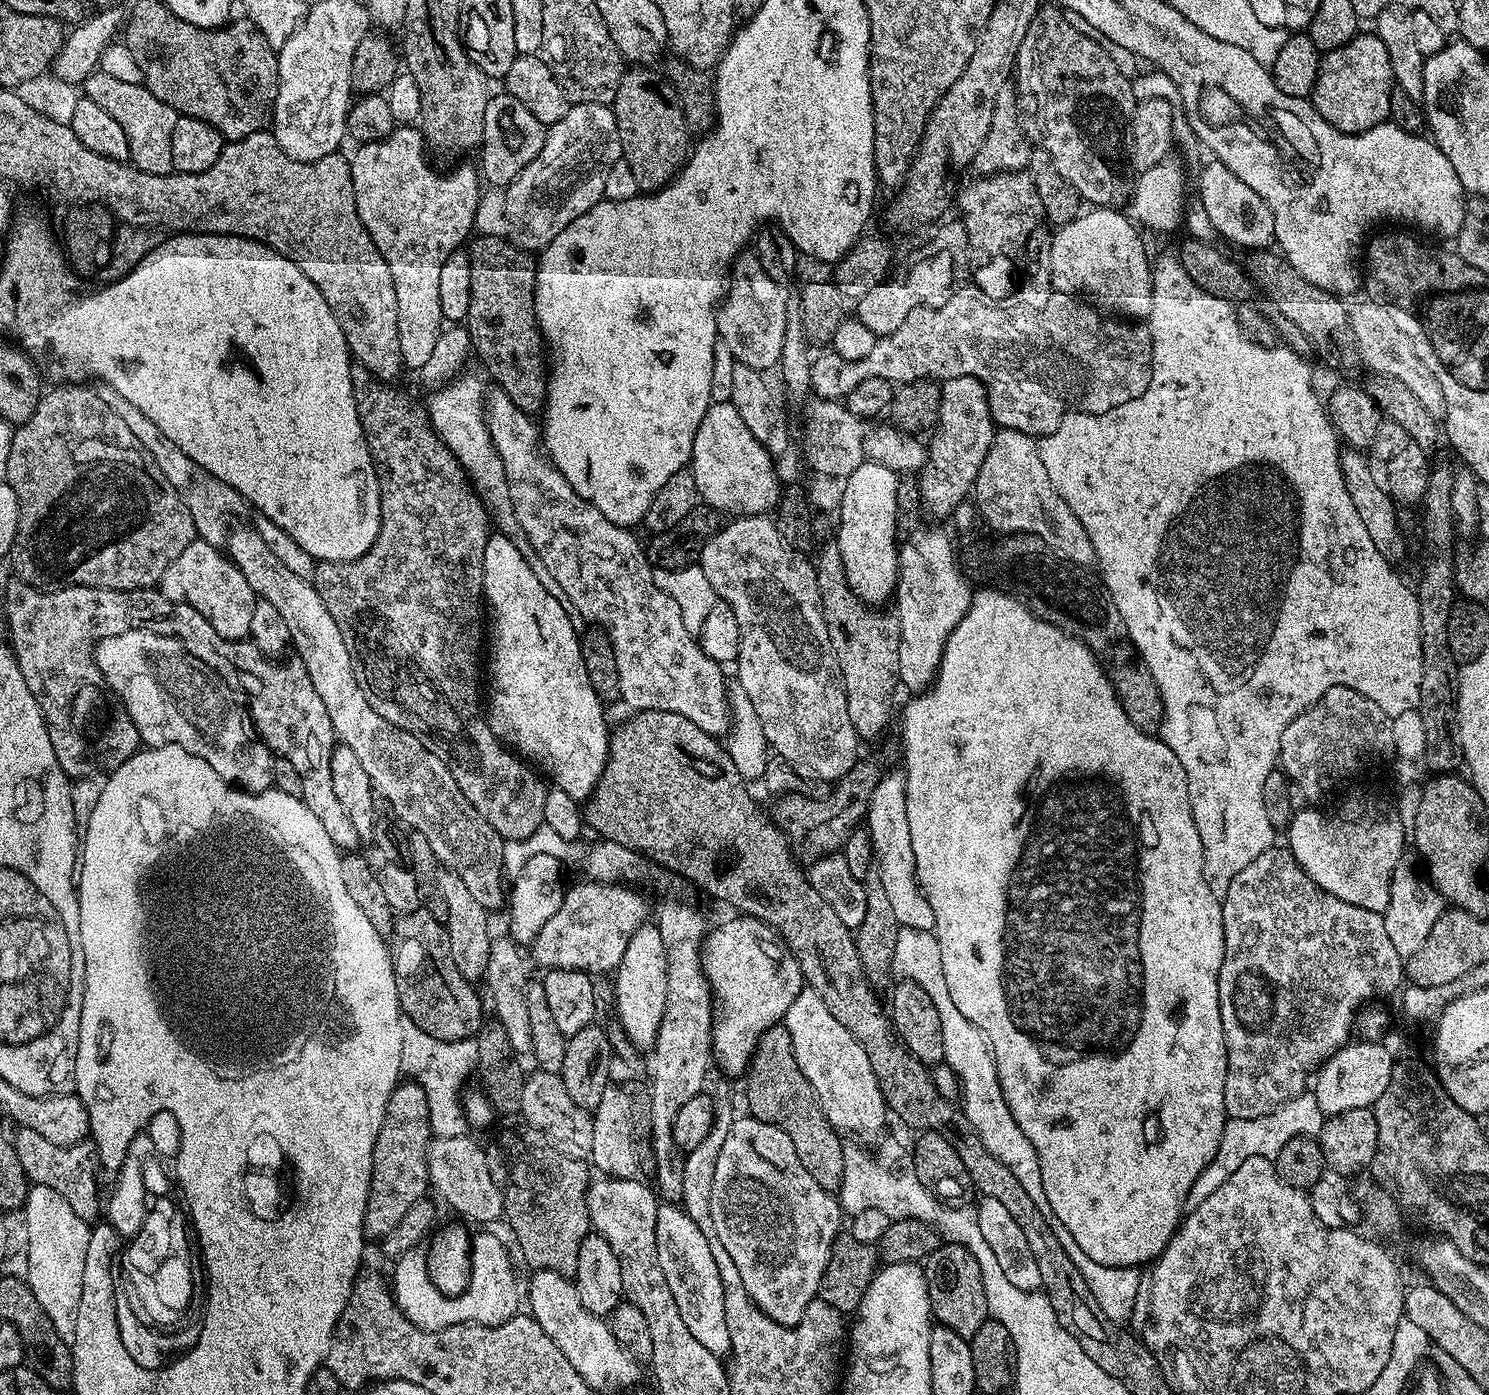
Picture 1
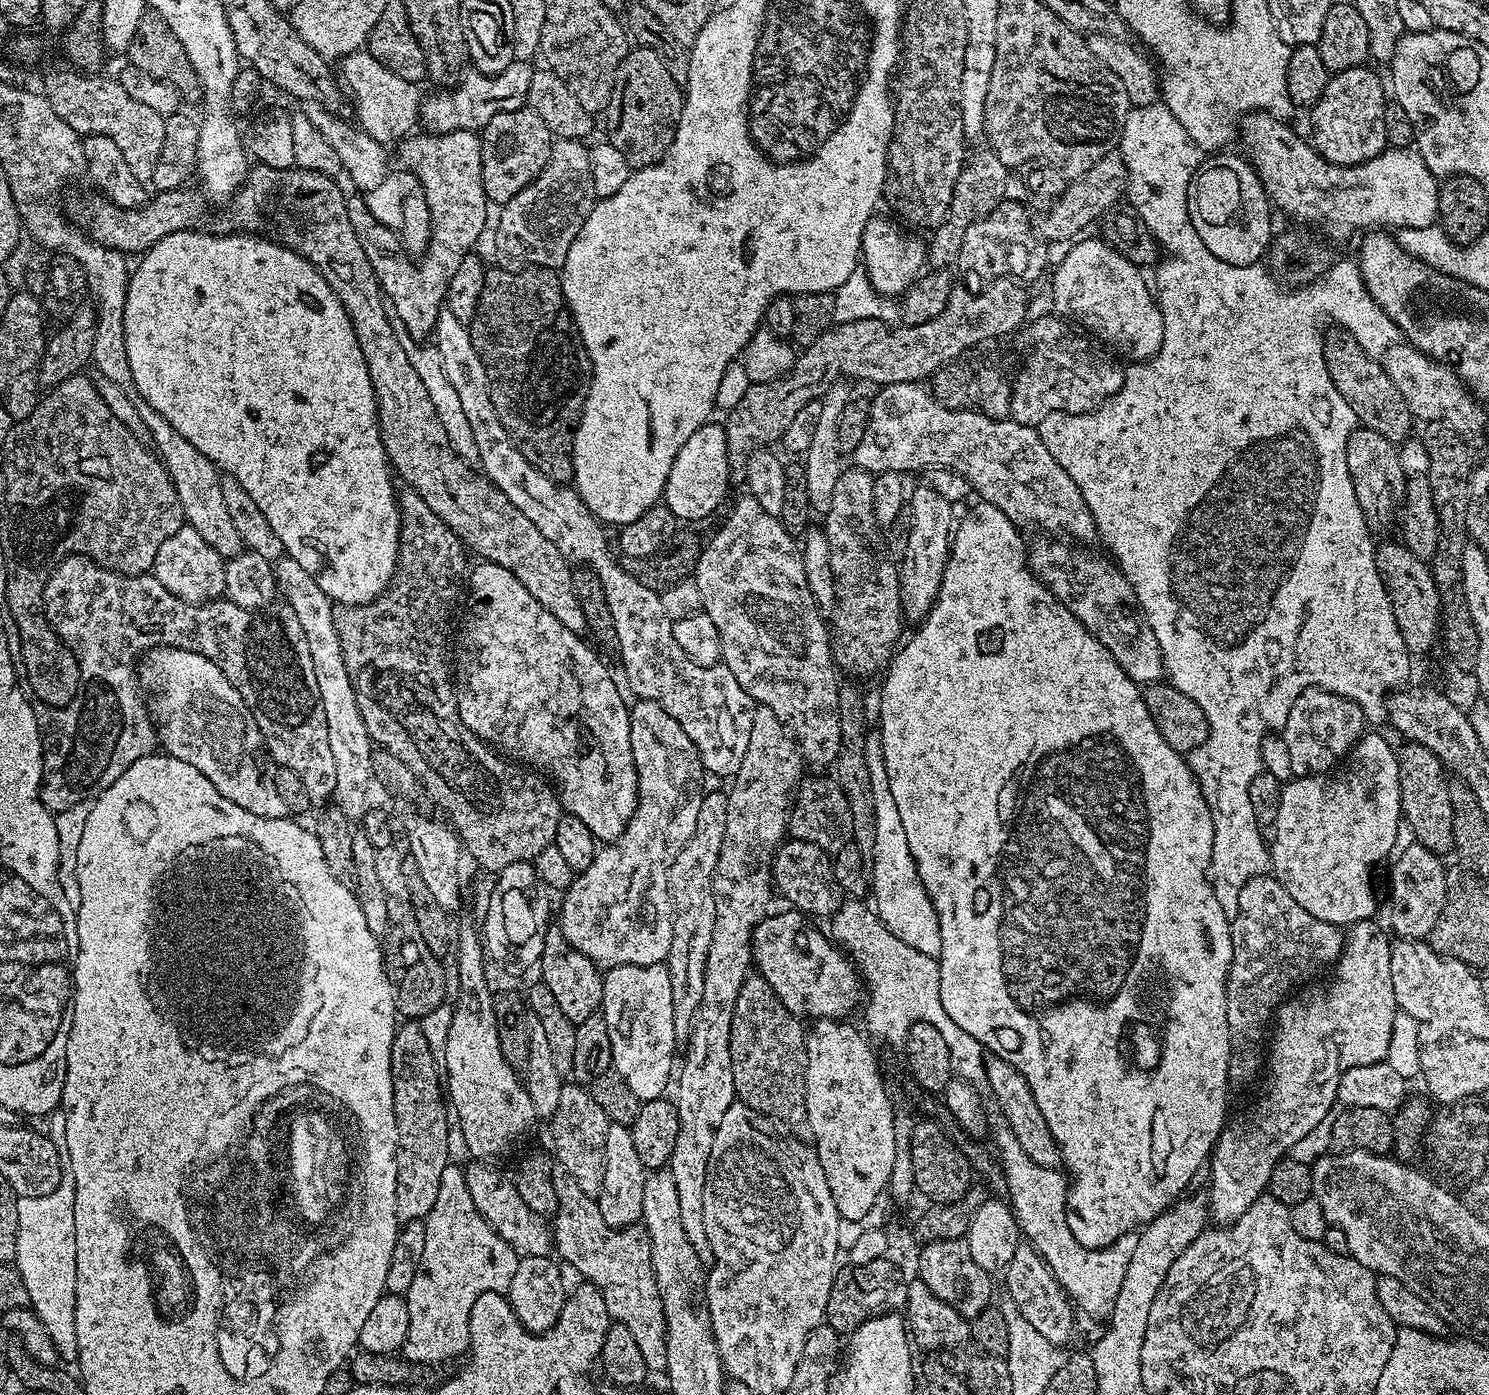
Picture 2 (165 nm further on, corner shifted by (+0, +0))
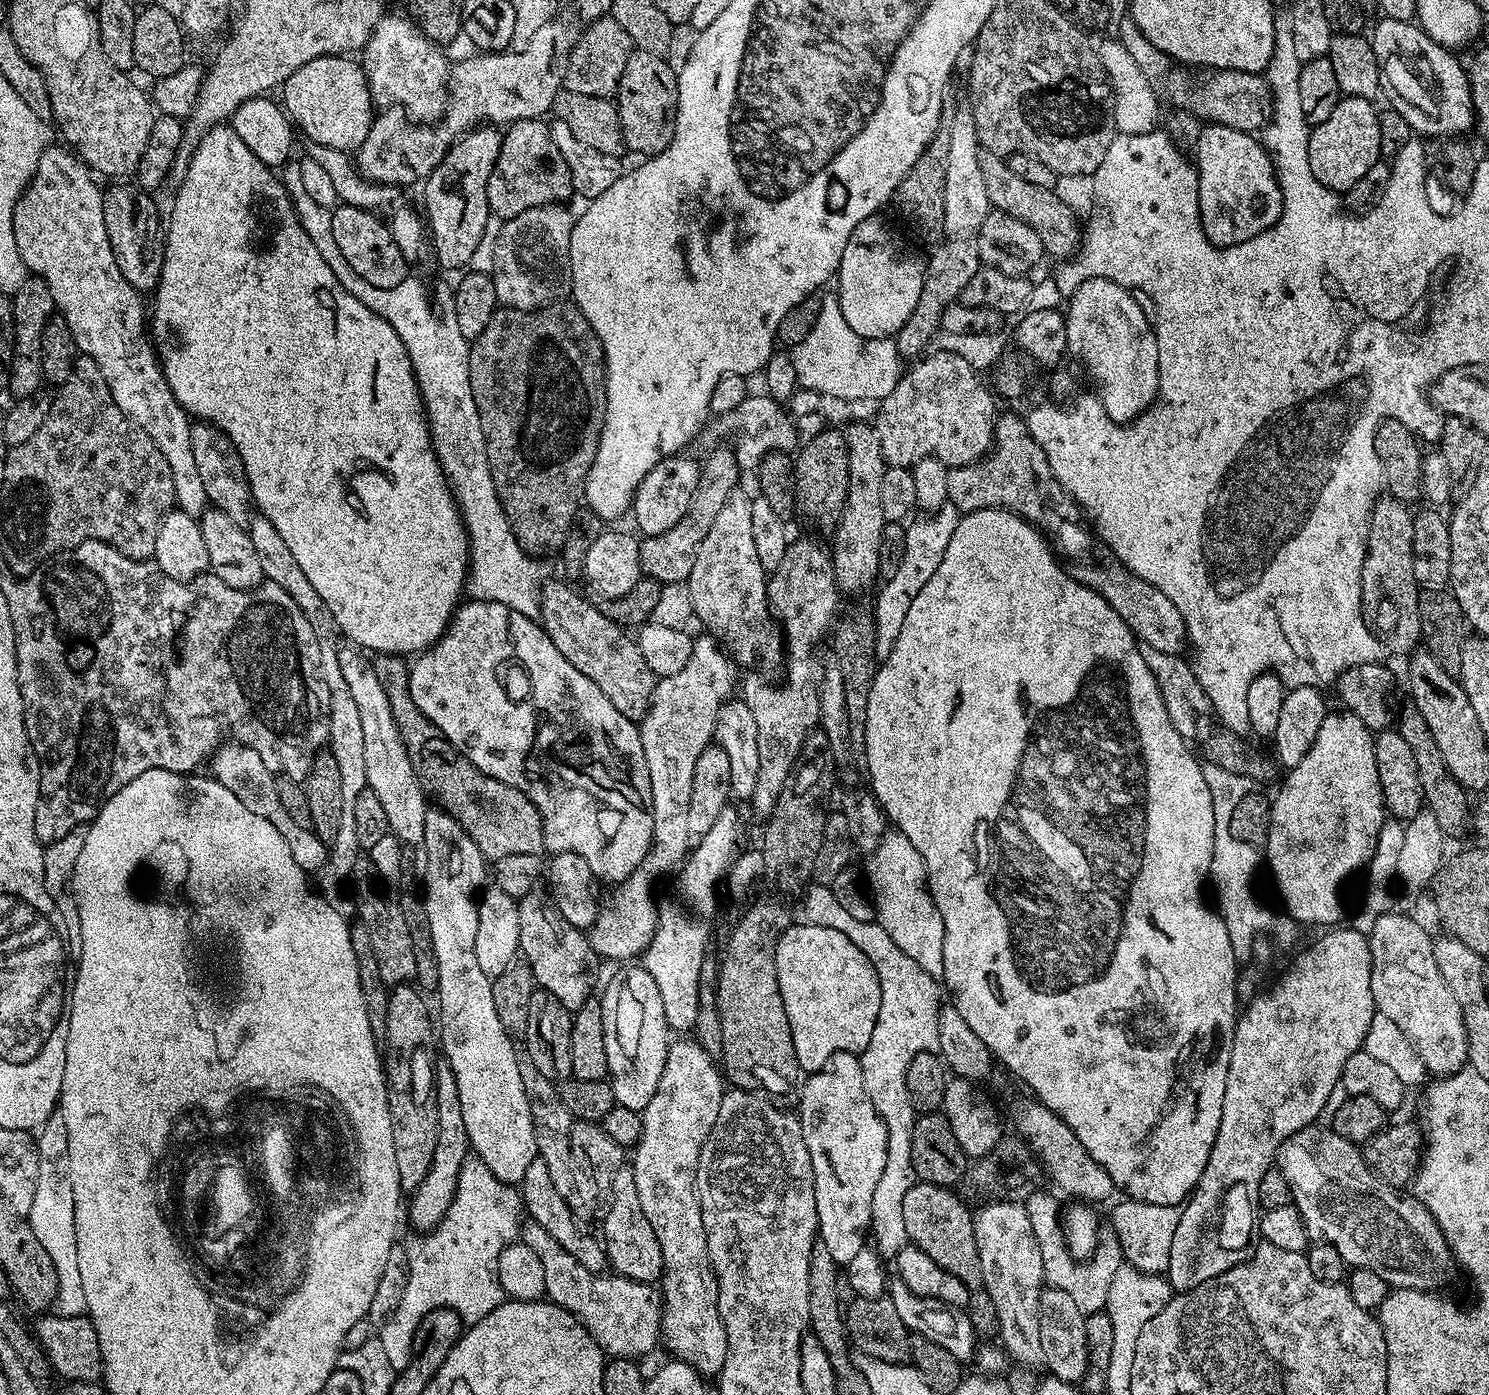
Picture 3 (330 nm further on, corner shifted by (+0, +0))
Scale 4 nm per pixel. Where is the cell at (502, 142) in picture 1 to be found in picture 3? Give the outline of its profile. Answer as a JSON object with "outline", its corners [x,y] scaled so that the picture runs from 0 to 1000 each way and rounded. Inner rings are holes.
{"outline":[[[365,85],[346,86],[338,92],[334,108],[334,116],[326,133],[328,151],[336,159],[353,151],[367,146],[379,146],[385,143],[383,122],[372,105],[370,91]]]}

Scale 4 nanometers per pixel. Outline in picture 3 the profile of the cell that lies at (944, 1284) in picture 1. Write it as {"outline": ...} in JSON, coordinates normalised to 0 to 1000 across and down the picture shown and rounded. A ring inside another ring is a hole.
{"outline":[[[613,848],[606,860],[606,873],[608,878],[608,885],[617,896],[620,896],[630,908],[638,910],[641,916],[649,919],[653,925],[660,924],[660,902],[657,899],[657,890],[654,887],[654,869],[647,864],[645,857],[641,857],[639,851],[633,852],[629,849]]]}

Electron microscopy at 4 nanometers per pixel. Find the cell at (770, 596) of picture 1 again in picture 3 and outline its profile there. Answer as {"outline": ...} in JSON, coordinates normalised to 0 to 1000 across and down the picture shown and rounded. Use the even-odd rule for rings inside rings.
{"outline":[[[497,355],[491,356],[482,367],[482,371],[480,371],[477,383],[469,391],[466,409],[463,409],[461,418],[465,442],[475,449],[473,451],[484,459],[495,477],[500,477],[517,472],[523,465],[525,467],[525,462],[518,454],[520,444],[516,432],[517,416],[512,403],[509,403],[509,394],[506,394],[506,383],[504,380],[505,360],[502,355]]]}

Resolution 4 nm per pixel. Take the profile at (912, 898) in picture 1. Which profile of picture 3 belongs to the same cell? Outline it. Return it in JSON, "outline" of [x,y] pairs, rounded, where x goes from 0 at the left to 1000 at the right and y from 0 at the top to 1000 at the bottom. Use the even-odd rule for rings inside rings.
{"outline":[[[596,595],[590,604],[583,616],[583,628],[582,625],[582,634],[584,637],[584,645],[587,649],[588,659],[600,672],[600,678],[606,681],[606,684],[614,687],[622,698],[629,701],[634,699],[634,687],[633,687],[633,678],[634,677],[634,665],[633,664],[633,655],[630,655],[630,649],[626,643],[626,639],[623,637],[623,624],[619,618],[619,612],[614,609],[614,604],[608,601],[608,598],[601,595]]]}

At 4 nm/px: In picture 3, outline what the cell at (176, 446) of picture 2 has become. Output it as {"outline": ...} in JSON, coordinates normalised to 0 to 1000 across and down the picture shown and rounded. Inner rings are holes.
{"outline":[[[33,104],[29,109],[21,129],[11,146],[9,169],[12,173],[12,182],[15,182],[17,193],[22,198],[27,198],[31,205],[34,205],[34,211],[40,226],[42,227],[50,239],[52,250],[66,259],[66,265],[69,265],[69,271],[71,271],[71,277],[74,277],[77,288],[79,288],[79,294],[82,294],[98,311],[101,311],[103,320],[109,323],[111,332],[114,333],[114,343],[117,343],[118,363],[133,371],[140,363],[140,361],[133,333],[130,331],[130,323],[128,320],[130,302],[120,285],[117,285],[111,274],[106,253],[98,234],[98,218],[97,221],[94,216],[96,215],[95,210],[87,205],[87,202],[85,202],[82,198],[82,194],[79,194],[74,171],[71,171],[71,159],[69,156],[69,135],[64,132],[62,124],[50,109],[39,105]]]}

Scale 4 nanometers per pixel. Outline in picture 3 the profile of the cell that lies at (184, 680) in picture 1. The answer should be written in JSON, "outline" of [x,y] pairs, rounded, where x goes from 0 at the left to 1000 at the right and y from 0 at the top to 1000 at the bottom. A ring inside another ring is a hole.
{"outline":[[[148,533],[141,543],[142,558],[146,560],[149,563],[152,563],[152,566],[154,566],[154,569],[157,569],[157,572],[160,572],[160,575],[163,575],[163,578],[165,578],[165,581],[171,581],[171,584],[173,584],[173,586],[179,586],[179,589],[181,589],[181,592],[184,592],[184,595],[187,595],[187,598],[189,598],[189,601],[192,601],[192,606],[195,606],[195,612],[197,612],[197,618],[200,618],[203,624],[210,627],[217,622],[220,618],[221,606],[216,604],[210,597],[209,593],[200,592],[200,589],[197,589],[197,586],[195,586],[195,584],[192,584],[192,581],[189,578],[189,572],[187,572],[186,557],[180,551],[179,546],[176,546],[176,543],[173,543],[173,541],[165,533],[152,533]]]}

